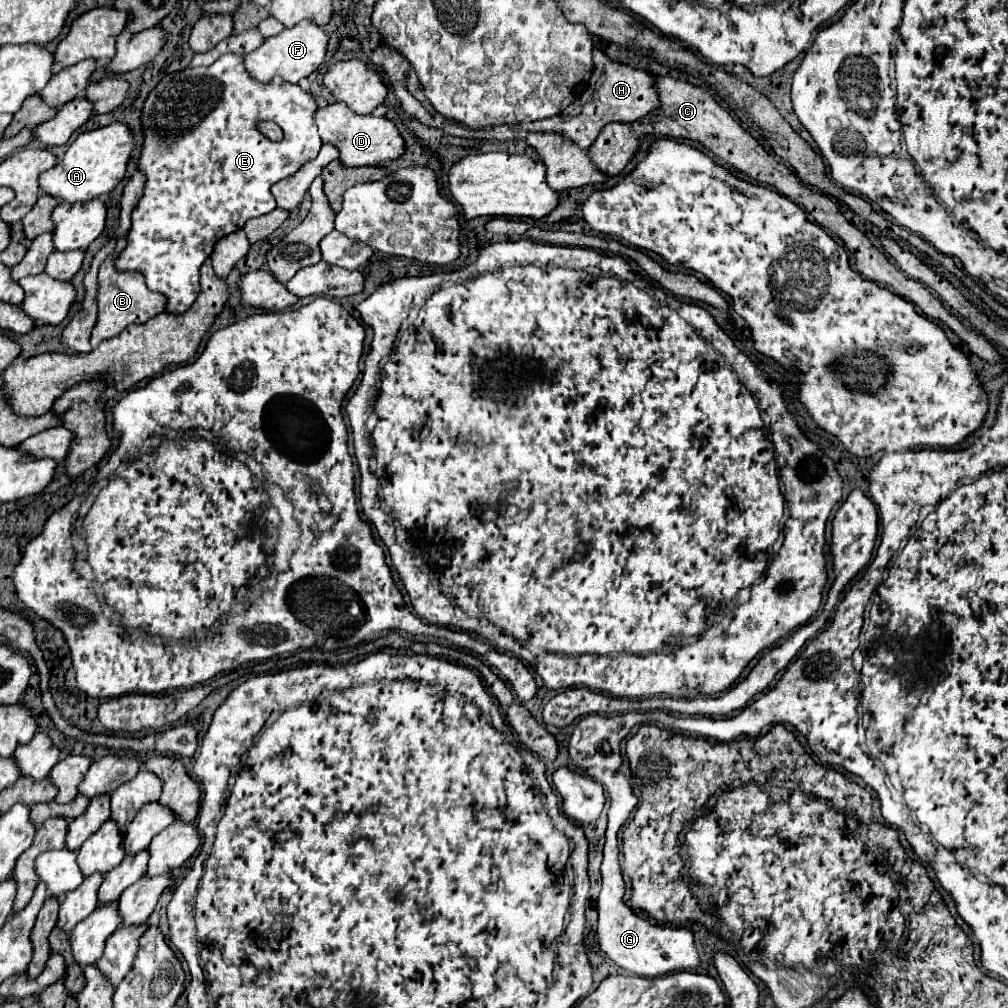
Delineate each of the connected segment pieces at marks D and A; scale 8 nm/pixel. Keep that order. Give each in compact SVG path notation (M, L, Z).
M341 102L319 108L313 118L317 122L321 140L329 142L331 146L337 146L339 162L343 166L369 166L369 164L395 160L399 154L403 154L403 138L399 136L395 124L385 118L359 116Z
M115 122L115 124L97 128L91 132L83 132L67 148L63 160L57 166L53 166L41 174L39 186L41 186L43 194L49 194L55 200L61 200L67 204L89 202L93 198L109 194L125 176L131 148L133 148L133 138L125 124Z

